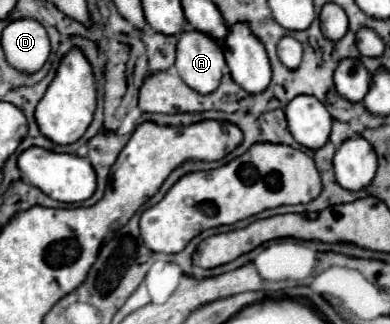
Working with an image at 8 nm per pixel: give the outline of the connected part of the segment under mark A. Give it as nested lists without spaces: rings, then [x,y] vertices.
[[[201,31],[179,33],[175,69],[179,77],[199,93],[211,93],[219,87],[225,57],[219,43]]]

